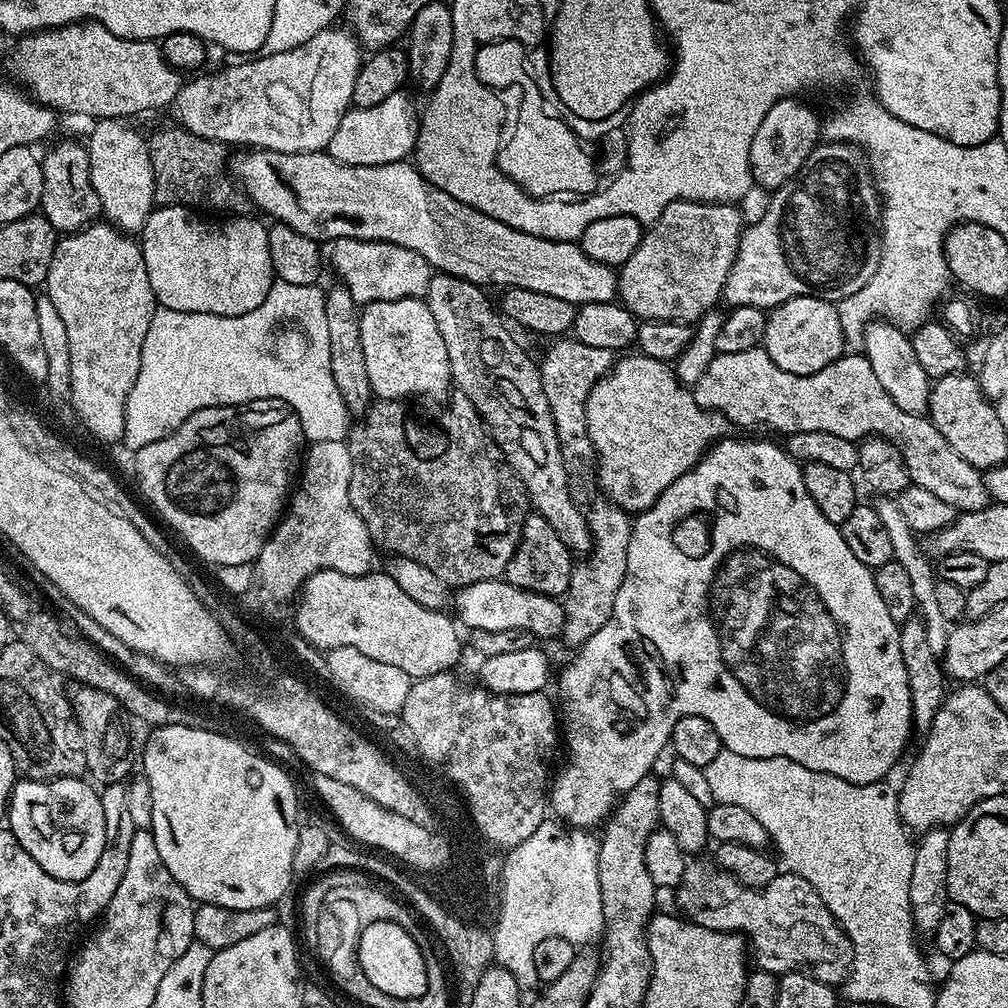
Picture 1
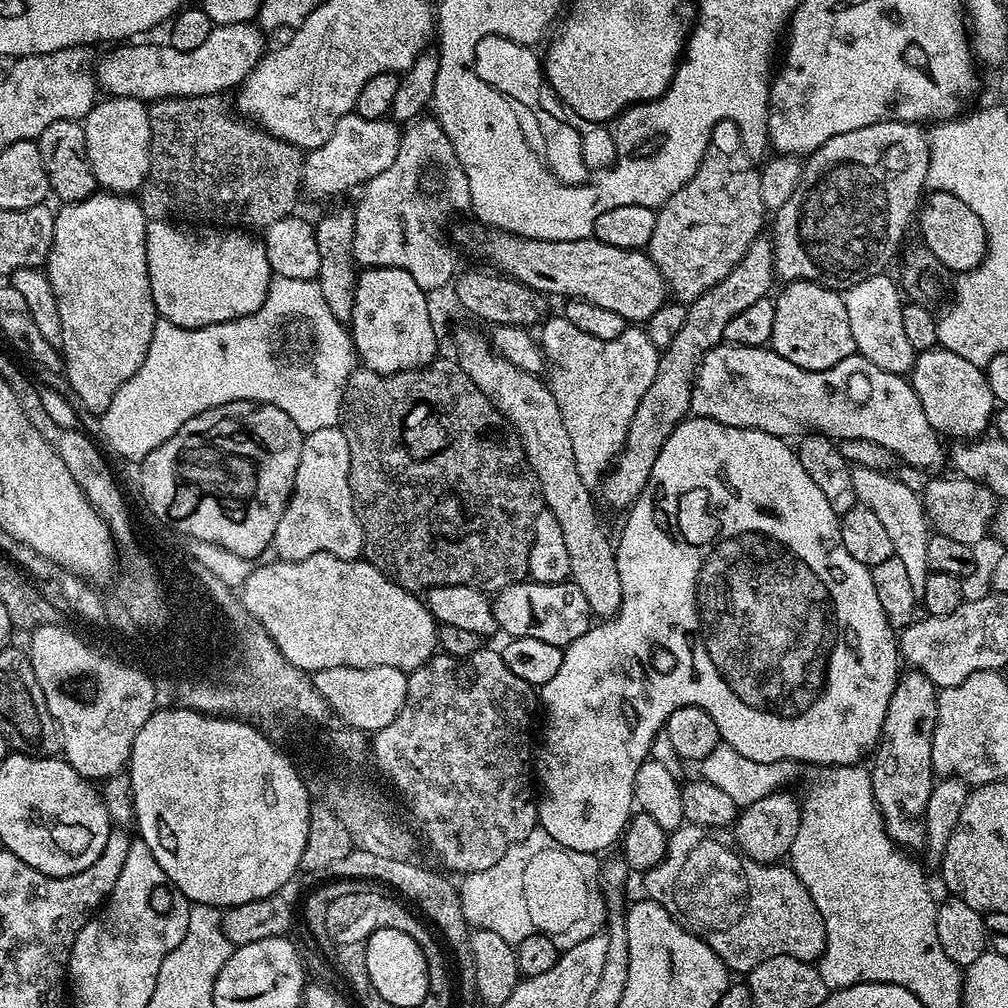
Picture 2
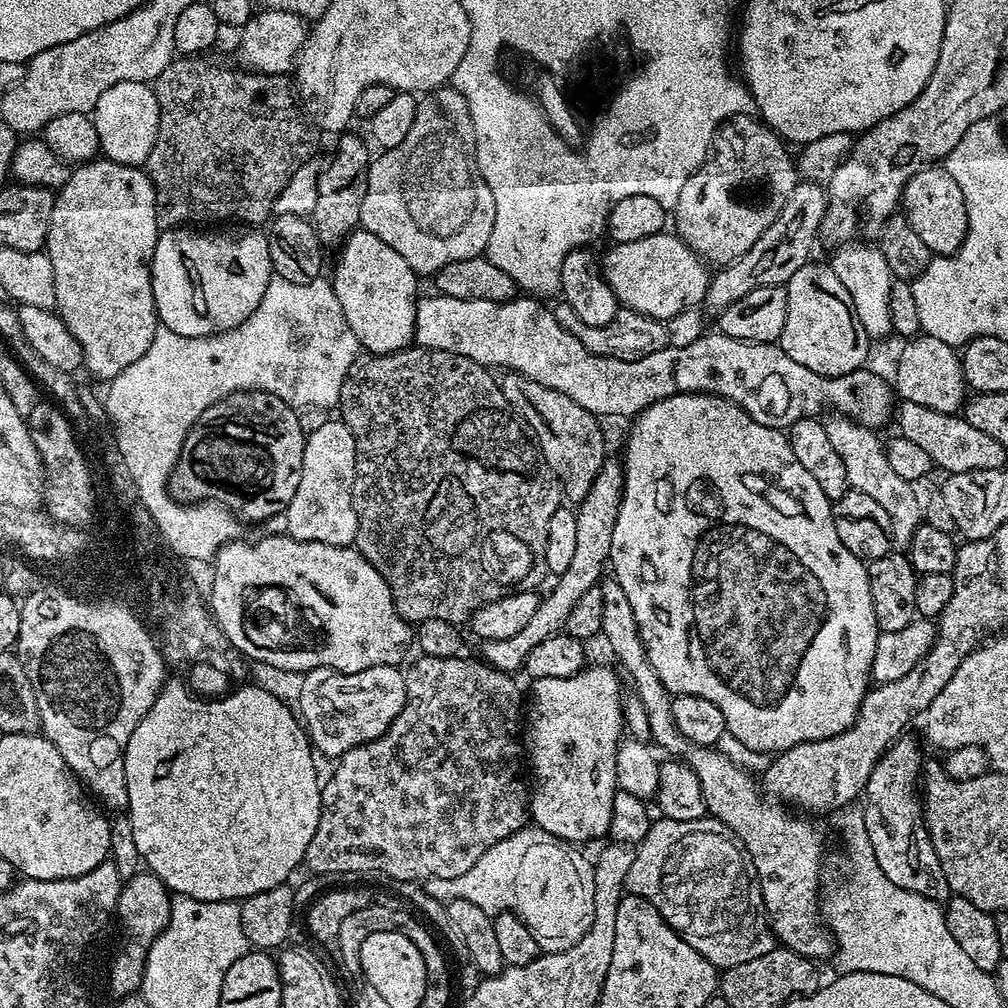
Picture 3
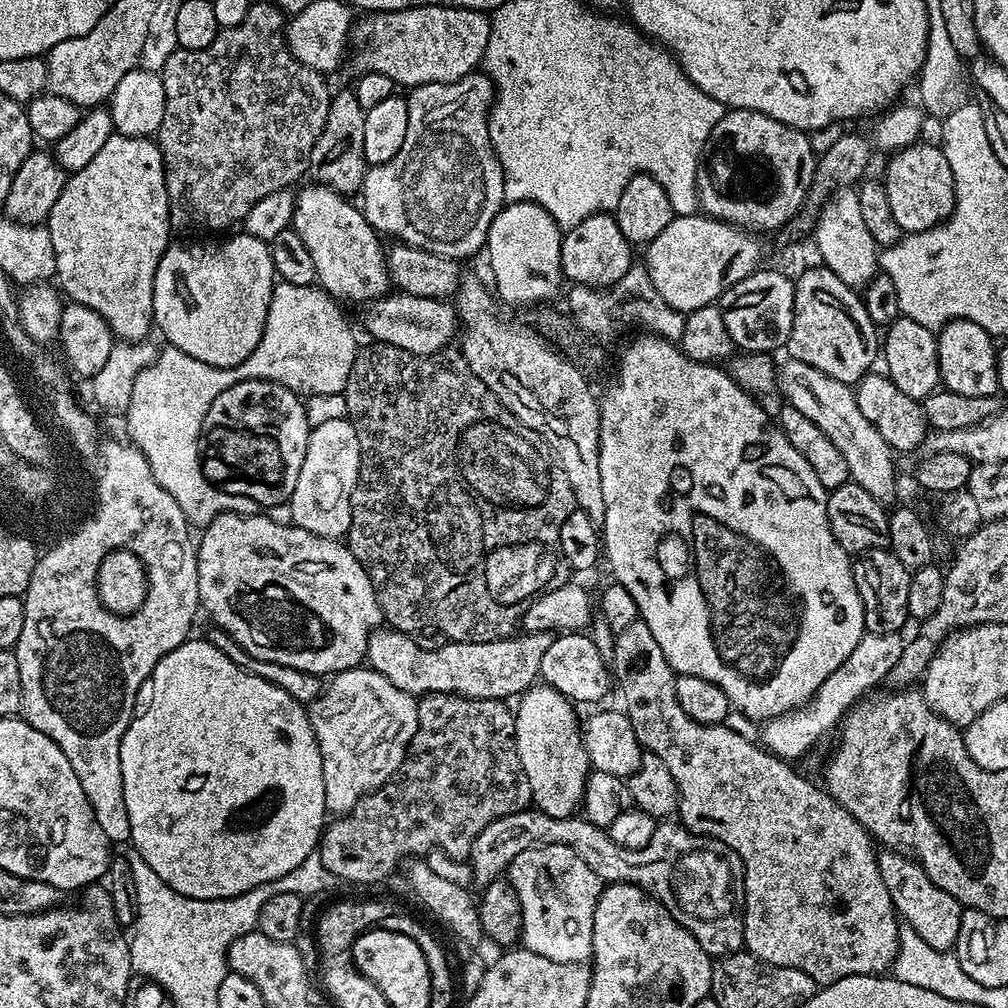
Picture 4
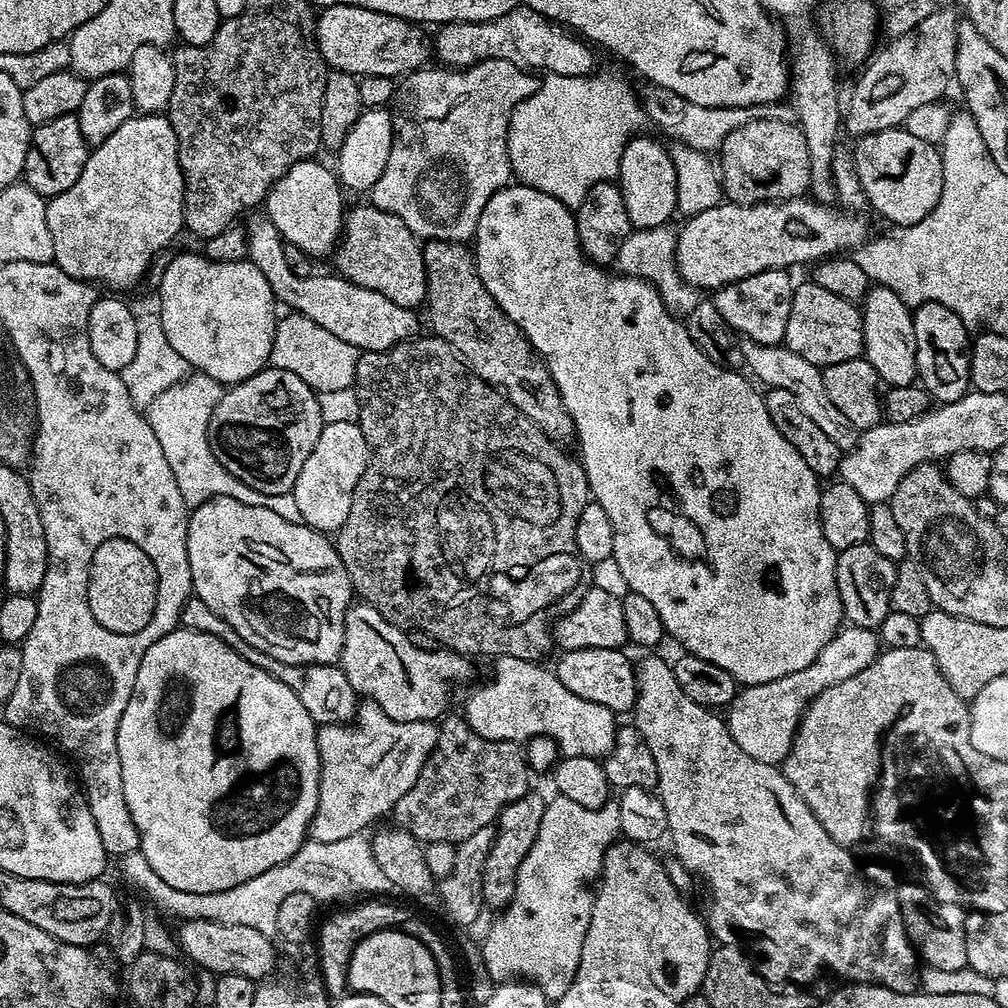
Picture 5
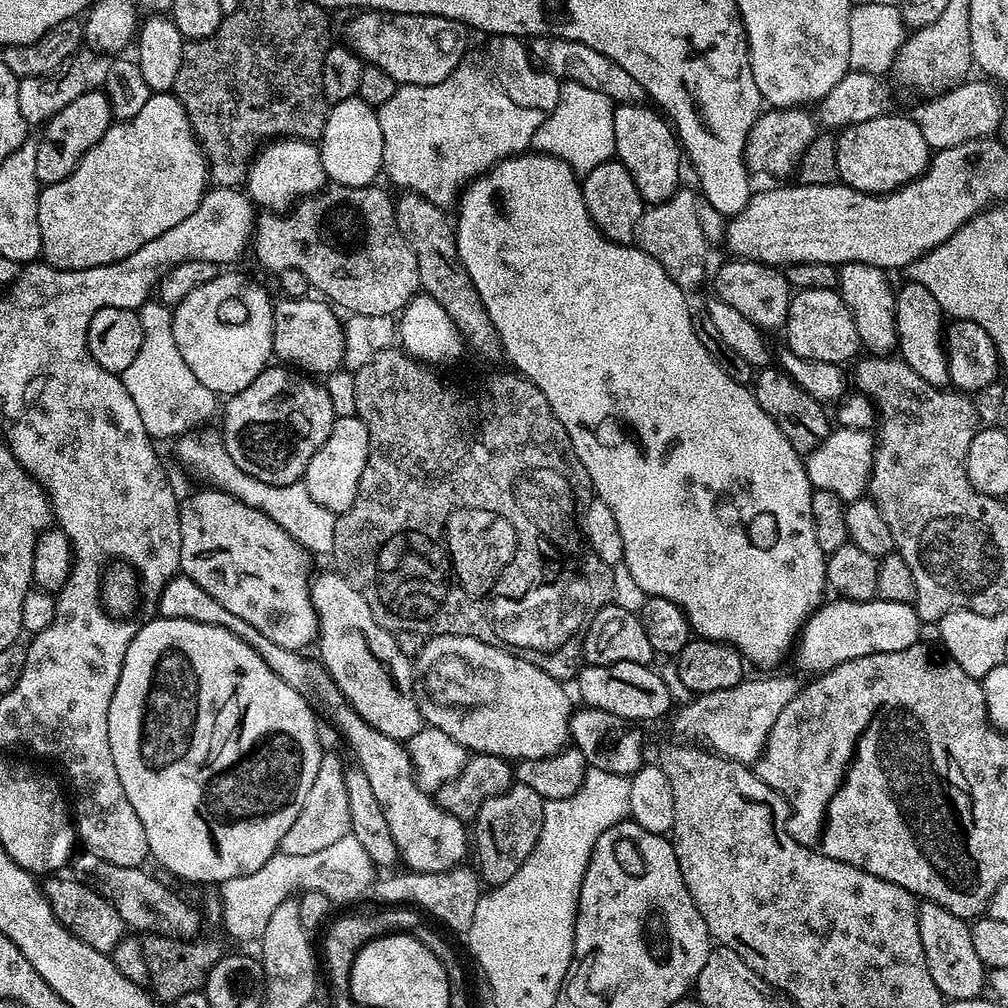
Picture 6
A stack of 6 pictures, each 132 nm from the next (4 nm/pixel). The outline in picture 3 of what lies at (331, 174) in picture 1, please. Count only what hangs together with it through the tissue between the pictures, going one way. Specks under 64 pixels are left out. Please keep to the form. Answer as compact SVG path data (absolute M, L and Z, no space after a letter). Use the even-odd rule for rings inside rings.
M675 231L650 234L638 242L613 243L611 247L602 256L602 275L623 307L666 322L682 310L703 305L710 281L709 265Z

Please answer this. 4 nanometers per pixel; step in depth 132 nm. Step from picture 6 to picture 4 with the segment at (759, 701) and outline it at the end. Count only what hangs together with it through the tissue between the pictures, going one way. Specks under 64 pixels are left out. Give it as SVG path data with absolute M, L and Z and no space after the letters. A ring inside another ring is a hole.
M865 632L864 637L854 646L850 658L830 674L818 686L818 690L810 697L807 704L800 708L793 708L791 712L775 716L772 720L763 721L764 728L758 735L758 740L773 756L781 760L796 762L799 756L804 755L816 742L843 721L847 711L861 698L867 697L873 691L875 684L884 684L888 679L890 670L898 666L898 658L902 658L902 650L906 643L905 637L900 632L890 634L874 634Z

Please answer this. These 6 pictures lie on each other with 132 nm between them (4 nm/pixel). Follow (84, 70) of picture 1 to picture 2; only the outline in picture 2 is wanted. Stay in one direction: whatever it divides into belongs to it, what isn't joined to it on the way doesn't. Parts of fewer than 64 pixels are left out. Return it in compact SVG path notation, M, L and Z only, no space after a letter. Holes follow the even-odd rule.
M255 23L247 24L221 24L213 26L210 38L198 46L198 50L174 50L166 42L161 48L156 44L140 44L144 42L124 42L113 52L97 59L94 64L94 75L101 93L108 96L129 96L135 100L155 102L174 98L175 96L218 96L231 93L240 87L240 83L254 70L254 66L264 57L265 33Z

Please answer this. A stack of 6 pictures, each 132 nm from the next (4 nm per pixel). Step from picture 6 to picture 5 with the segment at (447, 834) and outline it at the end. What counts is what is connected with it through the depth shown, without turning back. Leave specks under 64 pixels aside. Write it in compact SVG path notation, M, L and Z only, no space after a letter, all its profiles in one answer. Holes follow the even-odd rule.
M190 598L182 606L179 627L202 634L214 634L214 638L218 638L218 642L226 642L226 646L230 646L230 650L234 650L234 654L246 658L246 662L250 662L250 666L258 666L258 670L266 670L266 674L270 674L270 678L278 678L278 682L282 682L282 686L290 686L290 690L294 690L294 695L298 697L298 702L302 702L302 706L306 706L306 714L310 714L310 718L317 726L347 724L355 717L358 694L354 690L354 686L350 686L350 678L346 678L346 674L336 664L278 662L278 658L270 658L270 654L262 654L262 650L254 650L254 646L250 646L250 642L246 642L242 638L242 634L238 634L238 630L234 630L234 626L230 626L230 622L222 622L222 618L218 618L218 614L214 614L214 610L210 610L210 606L206 606L206 602L195 598Z

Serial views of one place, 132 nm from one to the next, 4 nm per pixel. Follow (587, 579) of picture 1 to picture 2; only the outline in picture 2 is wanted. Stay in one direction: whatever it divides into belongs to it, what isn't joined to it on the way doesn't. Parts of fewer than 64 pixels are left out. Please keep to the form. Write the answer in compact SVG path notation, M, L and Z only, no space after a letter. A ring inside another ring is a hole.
M562 314L549 315L538 331L538 343L550 368L552 364L546 383L552 389L554 402L558 402L566 434L570 434L578 478L595 489L624 448L630 418L634 418L642 394L650 390L650 382L658 374L661 349L650 342L643 327L625 327L618 338L594 338L578 330Z

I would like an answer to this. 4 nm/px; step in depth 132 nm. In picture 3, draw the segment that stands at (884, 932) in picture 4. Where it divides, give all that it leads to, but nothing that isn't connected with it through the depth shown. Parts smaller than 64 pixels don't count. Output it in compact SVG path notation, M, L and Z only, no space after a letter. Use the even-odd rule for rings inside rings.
M615 578L601 579L598 587L602 594L600 630L603 639L608 639L609 650L620 659L621 666L628 671L636 687L636 696L648 719L651 743L657 749L665 748L669 757L682 758L694 770L694 774L698 774L698 782L702 782L702 798L706 798L708 807L707 815L713 816L720 823L717 825L727 829L750 854L756 876L760 880L764 910L768 913L768 922L777 941L791 952L802 954L813 962L821 962L827 956L829 959L834 952L834 941L828 925L822 922L824 836L819 826L812 821L815 819L797 814L791 807L765 795L757 777L747 768L740 768L730 762L730 758L726 758L719 747L703 748L691 744L684 737L674 722L672 696L666 686L662 686L662 678L658 678L646 654L634 610L630 607L630 598L626 598L626 590L622 590Z

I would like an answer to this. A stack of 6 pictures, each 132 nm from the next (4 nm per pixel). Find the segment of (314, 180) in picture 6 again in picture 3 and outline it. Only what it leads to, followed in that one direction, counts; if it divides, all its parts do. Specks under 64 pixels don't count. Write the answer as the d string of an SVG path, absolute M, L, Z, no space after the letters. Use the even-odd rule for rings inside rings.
M363 230L348 233L339 245L340 257L336 260L336 269L330 275L334 294L338 294L338 306L346 314L354 338L358 338L365 353L381 356L397 352L413 343L416 331L417 272L410 262L398 254L382 238Z

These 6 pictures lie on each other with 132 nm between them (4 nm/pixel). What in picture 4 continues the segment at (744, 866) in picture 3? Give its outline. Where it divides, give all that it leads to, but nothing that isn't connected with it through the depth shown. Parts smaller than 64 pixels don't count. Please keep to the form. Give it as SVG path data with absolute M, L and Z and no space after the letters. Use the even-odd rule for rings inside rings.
M535 806L506 814L472 843L472 876L480 886L489 884L511 869L514 858L531 848L542 846L570 846L590 870L602 882L608 884L637 884L641 890L653 896L686 931L694 934L698 946L713 958L729 956L744 948L744 867L734 850L709 836L686 834L679 822L660 822L654 830L654 838L638 850L626 850L618 846L607 831L583 815L573 814L562 818L550 818L550 814Z

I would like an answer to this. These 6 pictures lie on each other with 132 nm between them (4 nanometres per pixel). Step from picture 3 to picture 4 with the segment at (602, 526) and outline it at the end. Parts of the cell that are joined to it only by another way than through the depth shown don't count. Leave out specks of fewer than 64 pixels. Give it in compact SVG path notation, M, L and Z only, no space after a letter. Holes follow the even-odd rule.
M381 626L368 640L367 667L390 678L398 690L417 698L430 692L453 692L475 700L502 700L519 697L537 683L546 650L550 650L553 633L524 632L505 640L487 638L482 642L444 642L436 650L422 650L407 632Z

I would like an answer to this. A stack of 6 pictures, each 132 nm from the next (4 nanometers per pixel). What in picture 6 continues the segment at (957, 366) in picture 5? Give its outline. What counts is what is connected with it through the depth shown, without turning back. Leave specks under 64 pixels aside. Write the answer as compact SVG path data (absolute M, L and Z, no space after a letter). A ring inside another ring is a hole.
M904 282L895 289L896 293L896 348L899 359L905 360L921 378L926 378L939 388L949 383L948 353L944 350L946 314L940 308L938 298L926 290L926 286Z

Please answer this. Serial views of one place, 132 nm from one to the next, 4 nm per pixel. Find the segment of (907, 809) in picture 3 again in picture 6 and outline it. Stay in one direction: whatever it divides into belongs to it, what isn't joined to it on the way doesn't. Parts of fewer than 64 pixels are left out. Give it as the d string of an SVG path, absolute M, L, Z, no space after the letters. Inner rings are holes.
M927 902L917 907L916 913L918 934L922 938L926 966L930 966L930 978L934 978L934 986L938 986L938 990L949 1001L977 999L986 988L986 969L982 958L978 958L974 950L969 921L950 914L950 910L942 910L942 906Z

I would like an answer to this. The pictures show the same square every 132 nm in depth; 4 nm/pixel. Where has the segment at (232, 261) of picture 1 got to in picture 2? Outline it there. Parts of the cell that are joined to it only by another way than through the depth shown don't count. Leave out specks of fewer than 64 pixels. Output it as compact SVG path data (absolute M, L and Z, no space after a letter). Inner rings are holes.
M149 220L146 266L157 313L183 328L201 328L254 314L266 302L272 267L255 235L232 226L181 226Z

